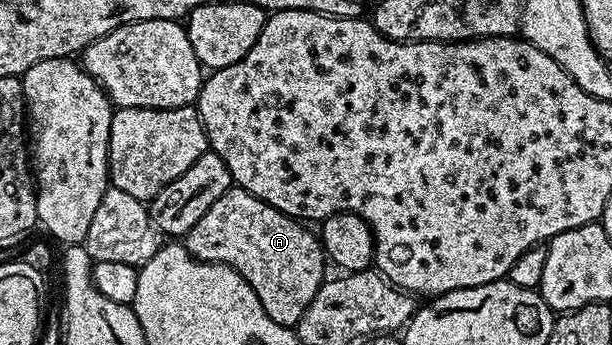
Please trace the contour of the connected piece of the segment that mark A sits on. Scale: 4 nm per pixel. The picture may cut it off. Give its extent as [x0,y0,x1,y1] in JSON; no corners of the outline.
[184,185,328,328]

